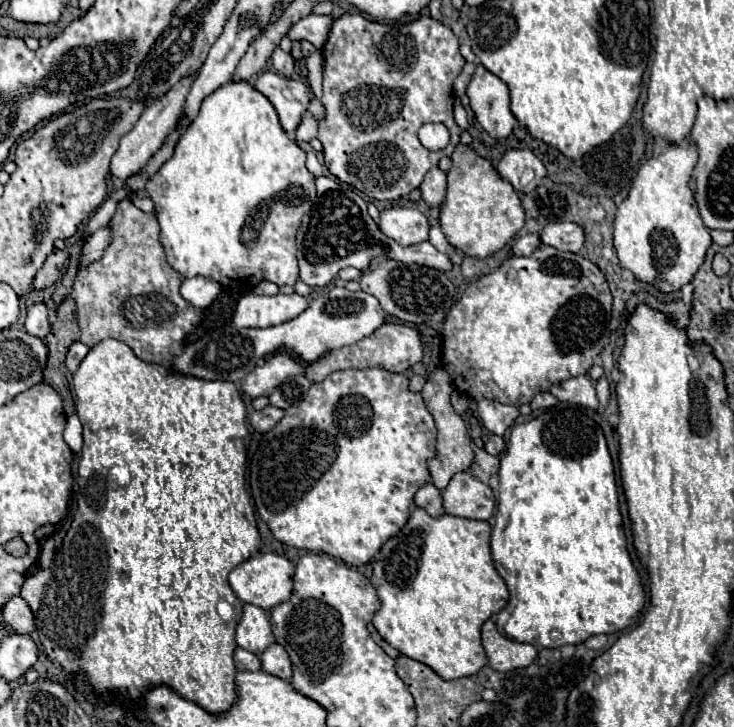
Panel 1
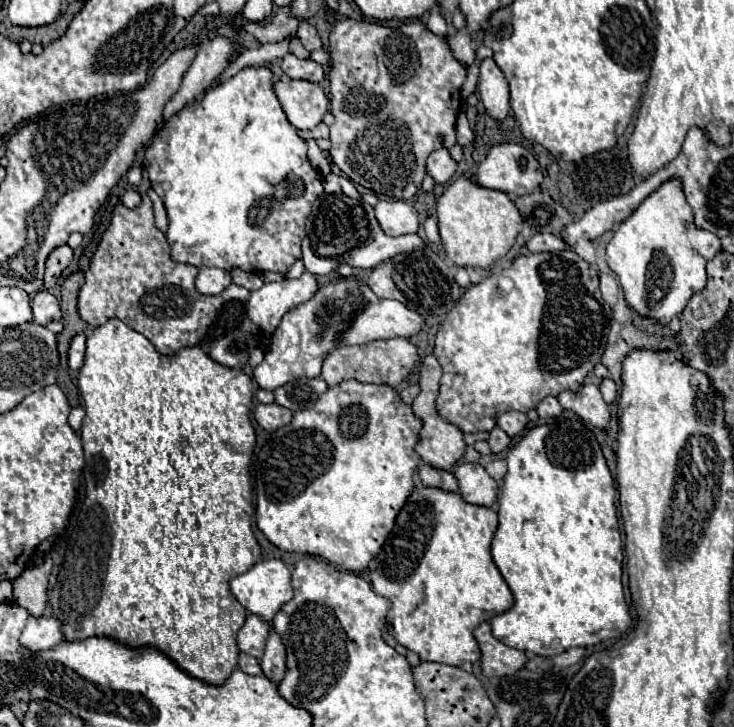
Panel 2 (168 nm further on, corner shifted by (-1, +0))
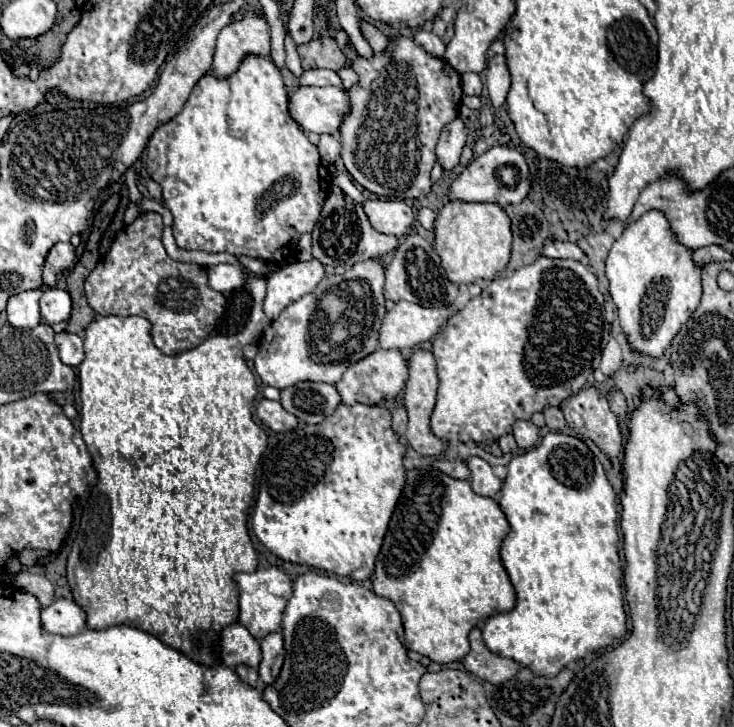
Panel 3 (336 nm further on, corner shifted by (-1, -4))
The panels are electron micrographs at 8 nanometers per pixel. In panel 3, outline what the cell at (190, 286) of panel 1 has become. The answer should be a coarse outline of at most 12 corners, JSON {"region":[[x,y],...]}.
{"region":[[217,264],[207,268],[209,286],[229,294],[243,286],[239,266]]}

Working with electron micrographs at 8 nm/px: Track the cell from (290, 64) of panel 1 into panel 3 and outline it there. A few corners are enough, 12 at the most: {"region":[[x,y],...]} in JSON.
{"region":[[305,70],[301,86],[339,86],[333,70]]}

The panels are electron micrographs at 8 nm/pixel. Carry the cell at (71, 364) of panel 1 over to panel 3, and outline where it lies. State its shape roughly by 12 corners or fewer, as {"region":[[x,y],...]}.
{"region":[[57,334],[61,362],[77,368],[83,340],[77,334]]}

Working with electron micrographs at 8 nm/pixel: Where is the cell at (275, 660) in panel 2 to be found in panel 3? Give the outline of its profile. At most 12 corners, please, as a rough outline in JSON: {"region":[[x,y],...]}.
{"region":[[271,632],[261,640],[259,676],[277,680],[283,666],[283,636]]}

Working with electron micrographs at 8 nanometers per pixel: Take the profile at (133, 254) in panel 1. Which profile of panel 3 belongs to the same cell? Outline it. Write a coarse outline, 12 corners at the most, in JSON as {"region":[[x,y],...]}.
{"region":[[163,220],[117,232],[85,280],[99,316],[143,316],[167,356],[227,309],[199,264],[171,260]]}

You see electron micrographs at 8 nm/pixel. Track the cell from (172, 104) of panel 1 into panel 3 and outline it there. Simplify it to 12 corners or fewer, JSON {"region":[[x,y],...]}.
{"region":[[255,12],[219,32],[209,74],[229,78],[247,56],[269,56]]}

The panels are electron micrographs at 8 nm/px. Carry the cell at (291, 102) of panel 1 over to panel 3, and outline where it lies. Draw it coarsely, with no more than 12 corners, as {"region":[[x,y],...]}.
{"region":[[303,88],[289,96],[303,132],[333,134],[349,112],[343,88]]}

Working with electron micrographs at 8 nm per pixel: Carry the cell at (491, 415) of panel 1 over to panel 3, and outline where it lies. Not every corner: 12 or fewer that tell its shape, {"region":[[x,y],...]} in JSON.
{"region":[[529,420],[513,424],[519,448],[531,448],[539,438],[539,428]]}

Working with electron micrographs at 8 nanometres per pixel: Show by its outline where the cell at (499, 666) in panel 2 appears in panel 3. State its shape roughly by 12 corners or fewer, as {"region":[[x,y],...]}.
{"region":[[479,628],[469,632],[471,652],[463,666],[481,680],[499,684],[521,666],[489,652]]}

